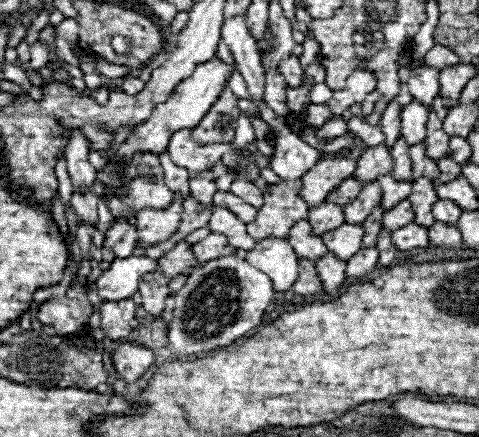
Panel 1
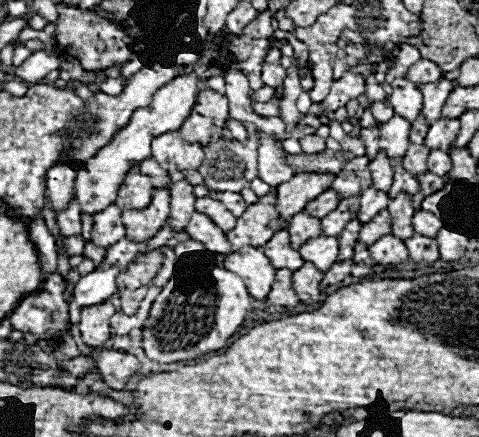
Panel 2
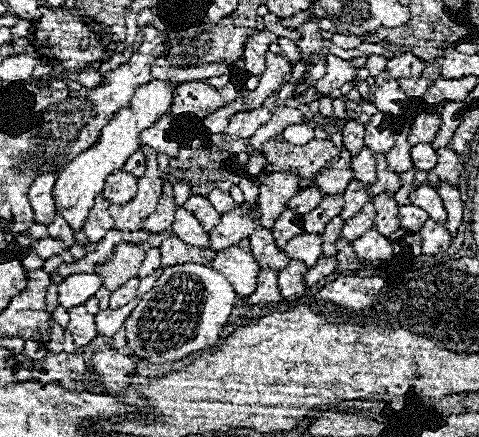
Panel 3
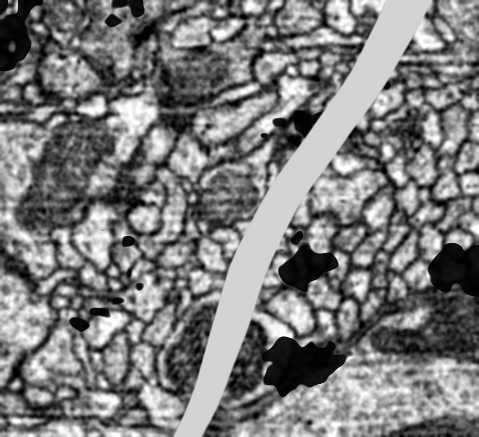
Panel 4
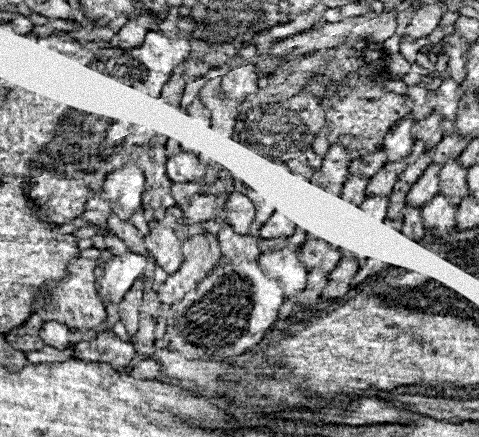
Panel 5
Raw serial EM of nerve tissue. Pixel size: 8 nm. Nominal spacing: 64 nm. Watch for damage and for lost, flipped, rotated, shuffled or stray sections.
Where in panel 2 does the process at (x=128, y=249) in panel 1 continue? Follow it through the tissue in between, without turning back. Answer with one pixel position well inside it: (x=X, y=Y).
(x=107, y=230)

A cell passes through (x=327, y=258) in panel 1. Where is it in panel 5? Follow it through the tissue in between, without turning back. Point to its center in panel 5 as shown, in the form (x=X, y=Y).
(x=339, y=280)

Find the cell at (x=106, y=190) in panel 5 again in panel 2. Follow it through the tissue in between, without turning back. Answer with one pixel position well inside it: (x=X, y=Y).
(x=97, y=182)

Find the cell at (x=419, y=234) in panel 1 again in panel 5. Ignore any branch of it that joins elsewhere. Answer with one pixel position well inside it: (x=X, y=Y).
(x=439, y=218)

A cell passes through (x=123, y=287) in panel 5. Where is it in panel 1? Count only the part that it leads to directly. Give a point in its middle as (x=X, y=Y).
(x=122, y=282)

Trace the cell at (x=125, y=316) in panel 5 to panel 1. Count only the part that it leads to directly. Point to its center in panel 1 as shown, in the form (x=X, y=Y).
(x=115, y=316)

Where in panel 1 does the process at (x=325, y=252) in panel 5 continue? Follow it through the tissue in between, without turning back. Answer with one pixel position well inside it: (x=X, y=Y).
(x=306, y=247)

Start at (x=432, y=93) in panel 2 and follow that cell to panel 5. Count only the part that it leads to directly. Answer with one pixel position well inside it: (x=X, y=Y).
(x=478, y=60)

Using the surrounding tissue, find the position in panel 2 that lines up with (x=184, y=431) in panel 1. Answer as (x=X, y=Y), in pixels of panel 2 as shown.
(x=161, y=435)

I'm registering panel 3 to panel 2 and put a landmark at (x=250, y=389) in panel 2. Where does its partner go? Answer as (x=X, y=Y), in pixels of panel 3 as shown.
(x=239, y=383)

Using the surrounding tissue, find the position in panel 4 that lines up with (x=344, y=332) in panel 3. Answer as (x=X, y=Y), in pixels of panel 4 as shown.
(x=403, y=359)

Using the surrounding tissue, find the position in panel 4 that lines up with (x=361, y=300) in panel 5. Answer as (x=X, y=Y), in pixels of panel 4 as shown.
(x=366, y=344)

